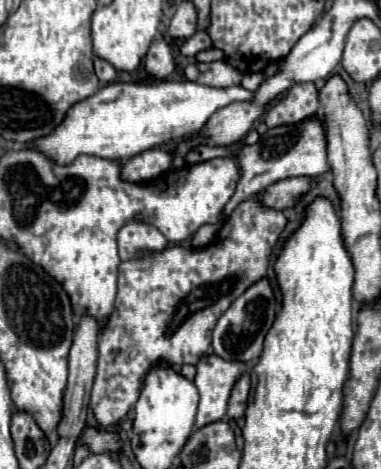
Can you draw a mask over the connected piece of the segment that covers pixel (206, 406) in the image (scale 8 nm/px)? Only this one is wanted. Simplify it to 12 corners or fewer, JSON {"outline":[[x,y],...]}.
{"outline":[[197,363],[197,427],[219,421],[247,363]]}

